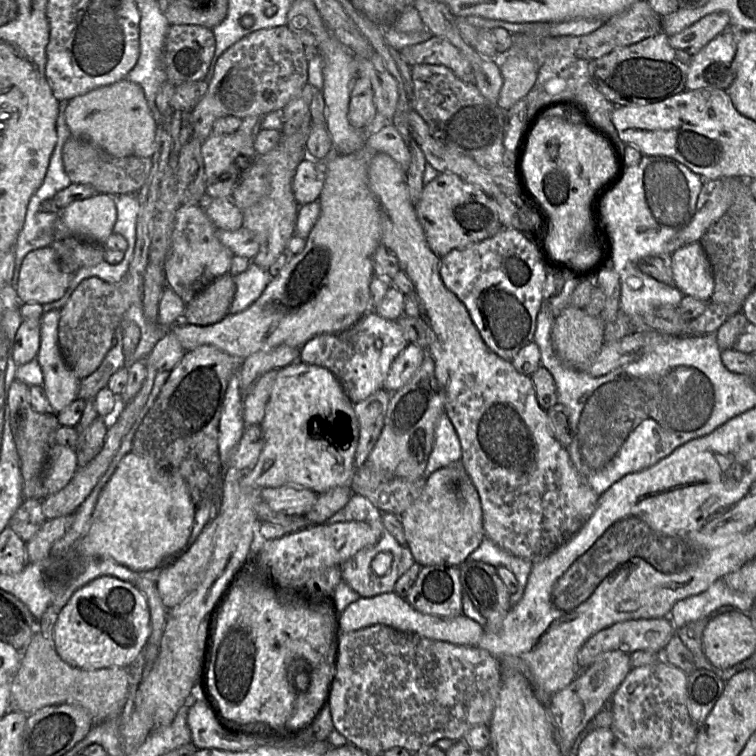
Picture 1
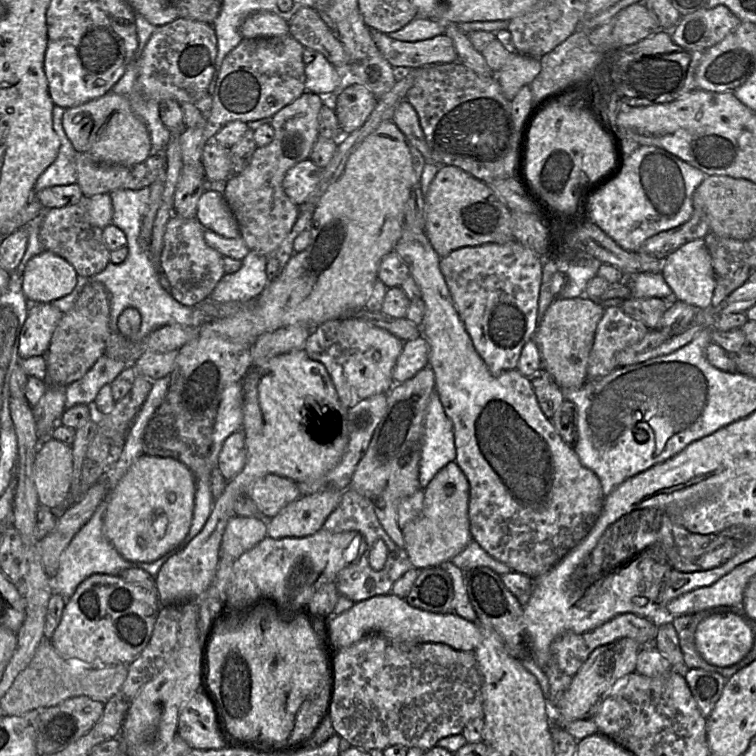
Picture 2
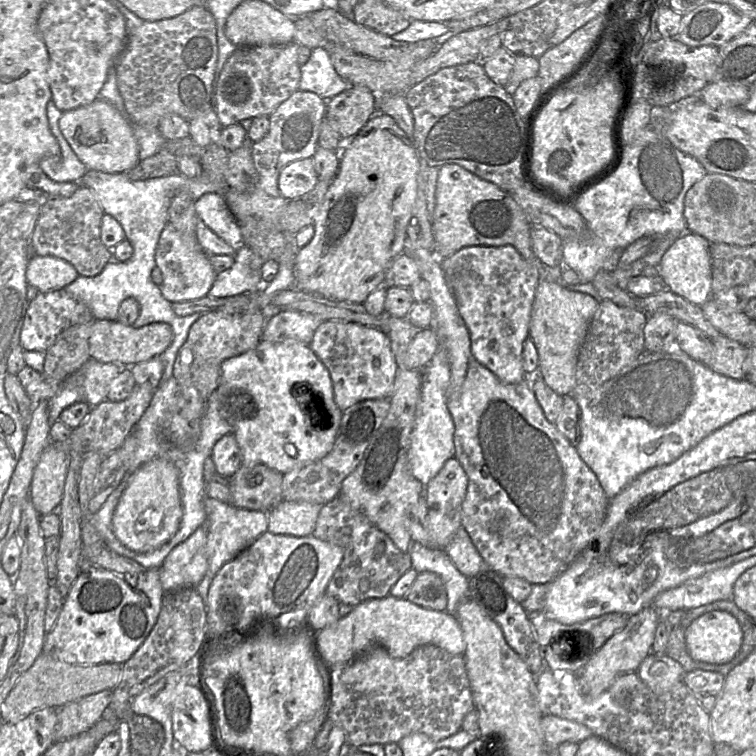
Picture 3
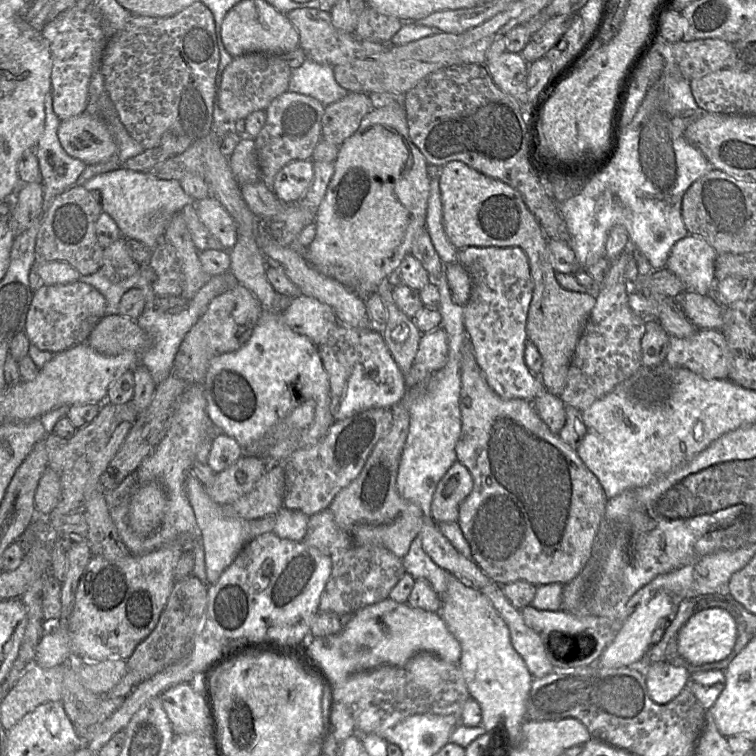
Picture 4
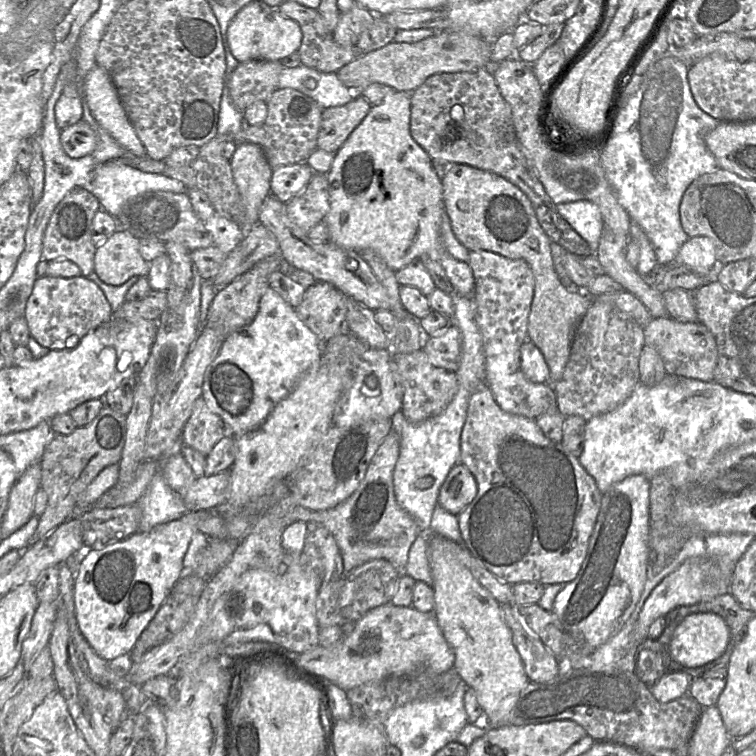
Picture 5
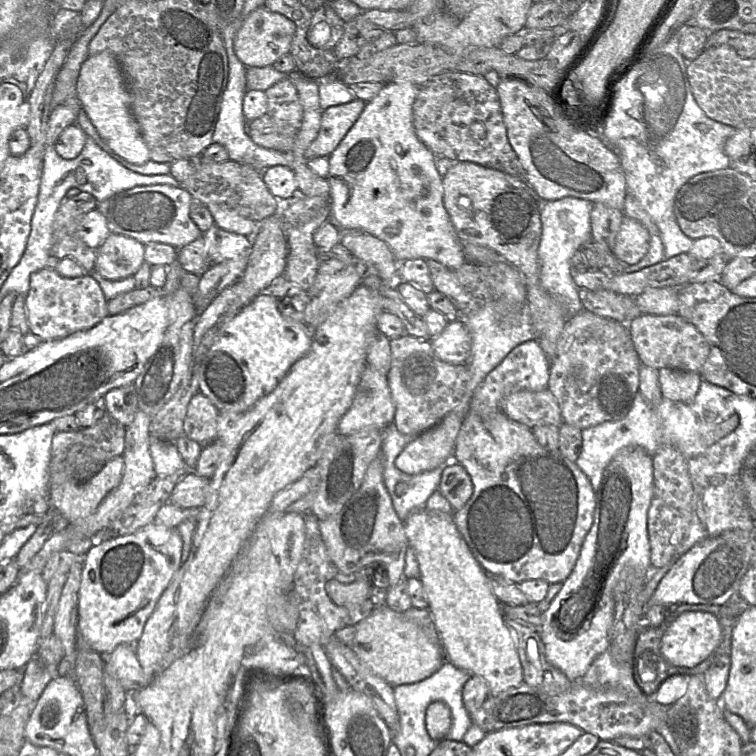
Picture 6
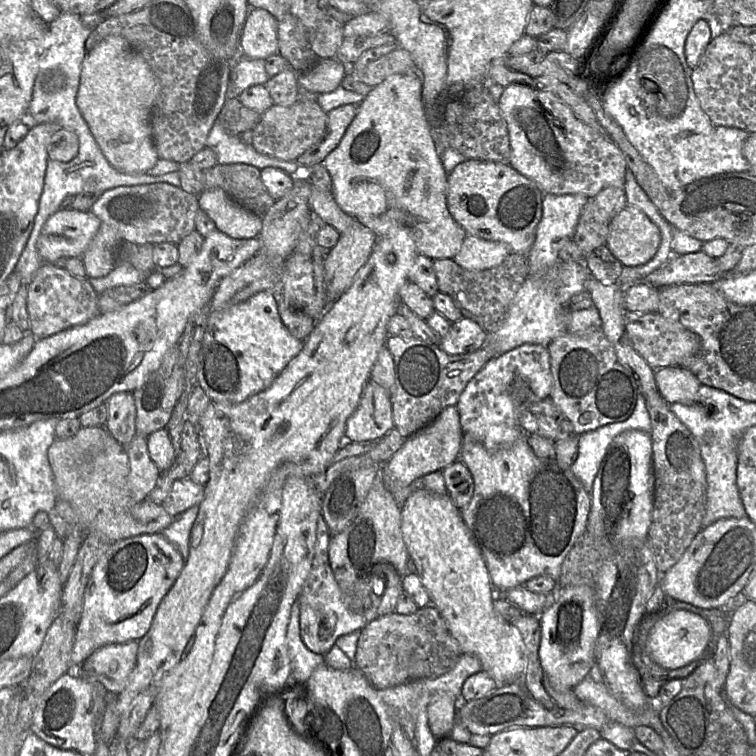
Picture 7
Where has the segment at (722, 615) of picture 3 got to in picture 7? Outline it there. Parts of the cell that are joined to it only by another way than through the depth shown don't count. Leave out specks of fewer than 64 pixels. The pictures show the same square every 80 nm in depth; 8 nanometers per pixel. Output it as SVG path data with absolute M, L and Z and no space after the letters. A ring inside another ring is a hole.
M674 610L657 621L646 641L646 651L654 663L677 669L699 659L710 640L710 625L703 617L686 610Z

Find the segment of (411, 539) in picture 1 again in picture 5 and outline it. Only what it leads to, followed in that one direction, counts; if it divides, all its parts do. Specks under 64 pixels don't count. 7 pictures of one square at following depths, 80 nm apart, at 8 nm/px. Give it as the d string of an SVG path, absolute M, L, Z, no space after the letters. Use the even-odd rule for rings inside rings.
M457 463L440 487L437 505L457 516L473 500L476 492L474 476L462 463Z

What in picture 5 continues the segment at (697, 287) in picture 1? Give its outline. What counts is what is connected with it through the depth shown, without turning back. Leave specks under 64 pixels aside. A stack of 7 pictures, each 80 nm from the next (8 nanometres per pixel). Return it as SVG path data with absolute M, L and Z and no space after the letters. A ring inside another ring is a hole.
M707 236L690 237L680 248L673 264L690 267L707 281L715 281L718 277L715 245Z

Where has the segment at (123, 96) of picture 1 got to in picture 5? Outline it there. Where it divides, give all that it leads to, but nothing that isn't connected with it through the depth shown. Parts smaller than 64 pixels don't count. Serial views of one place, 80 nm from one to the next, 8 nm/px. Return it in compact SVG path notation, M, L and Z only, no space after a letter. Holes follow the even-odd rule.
M83 119L60 130L60 143L71 158L92 154L98 143L97 132Z

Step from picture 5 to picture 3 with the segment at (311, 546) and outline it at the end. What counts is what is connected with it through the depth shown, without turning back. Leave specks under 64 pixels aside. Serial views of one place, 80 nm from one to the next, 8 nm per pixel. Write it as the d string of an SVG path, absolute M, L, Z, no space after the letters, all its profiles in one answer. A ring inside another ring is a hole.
M337 496L322 507L312 535L343 549L342 562L325 591L326 595L335 598L340 604L356 607L370 599L384 598L390 595L398 580L412 569L409 553L402 552L387 534L355 509L345 497ZM377 546L384 546L381 556L374 554Z

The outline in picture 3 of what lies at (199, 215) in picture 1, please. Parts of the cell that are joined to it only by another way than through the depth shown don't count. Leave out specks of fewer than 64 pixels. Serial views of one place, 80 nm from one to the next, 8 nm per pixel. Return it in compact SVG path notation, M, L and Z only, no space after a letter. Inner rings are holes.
M169 222L160 235L155 262L163 277L159 285L160 291L170 302L198 300L208 296L217 276L210 263L209 255L202 250L197 241L196 233L184 234L176 230Z

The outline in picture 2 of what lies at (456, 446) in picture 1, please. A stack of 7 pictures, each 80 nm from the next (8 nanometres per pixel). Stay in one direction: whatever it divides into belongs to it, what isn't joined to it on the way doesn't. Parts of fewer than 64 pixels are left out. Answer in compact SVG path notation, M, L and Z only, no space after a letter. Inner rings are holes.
M436 390L426 409L423 443L419 461L420 487L425 489L434 476L449 462L456 460L454 427Z

